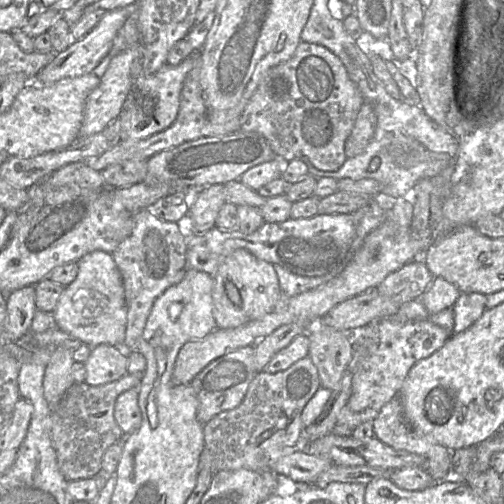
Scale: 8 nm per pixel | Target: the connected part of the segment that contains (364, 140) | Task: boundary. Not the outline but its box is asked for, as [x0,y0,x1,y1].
[345,103,377,158]

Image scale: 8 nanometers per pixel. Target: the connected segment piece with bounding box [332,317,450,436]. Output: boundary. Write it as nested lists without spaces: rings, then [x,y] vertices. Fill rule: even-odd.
[[[392,317],[373,320],[352,332],[355,357],[348,364],[348,370],[353,374],[352,392],[332,431],[339,436],[351,436],[358,425],[373,421],[381,408],[399,395],[411,367],[432,355],[450,337],[445,329],[428,320],[399,322]]]

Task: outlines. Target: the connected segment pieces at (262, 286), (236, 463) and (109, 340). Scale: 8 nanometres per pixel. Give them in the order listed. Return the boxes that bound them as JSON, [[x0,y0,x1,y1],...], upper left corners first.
[[212,249,282,329],[203,356,321,472],[52,250,127,348]]

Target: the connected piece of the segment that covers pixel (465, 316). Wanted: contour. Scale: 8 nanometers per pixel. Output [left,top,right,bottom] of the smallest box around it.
[451,292,486,334]

